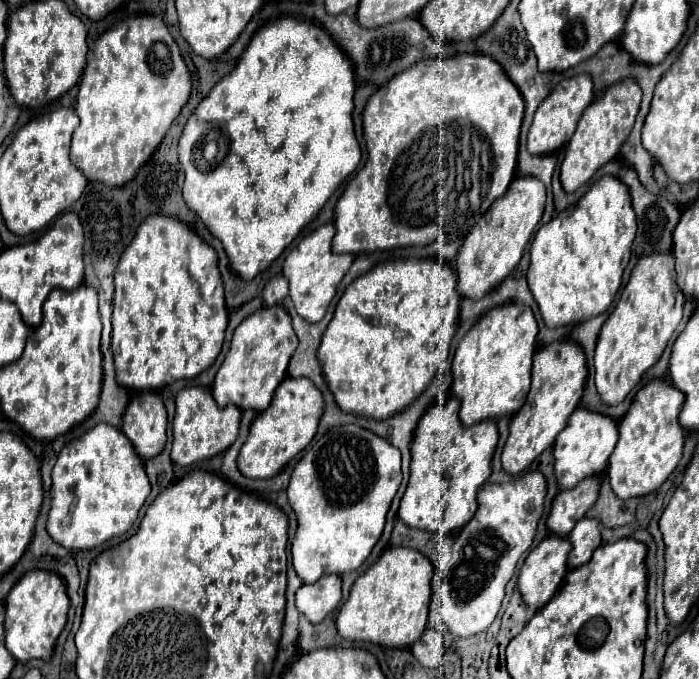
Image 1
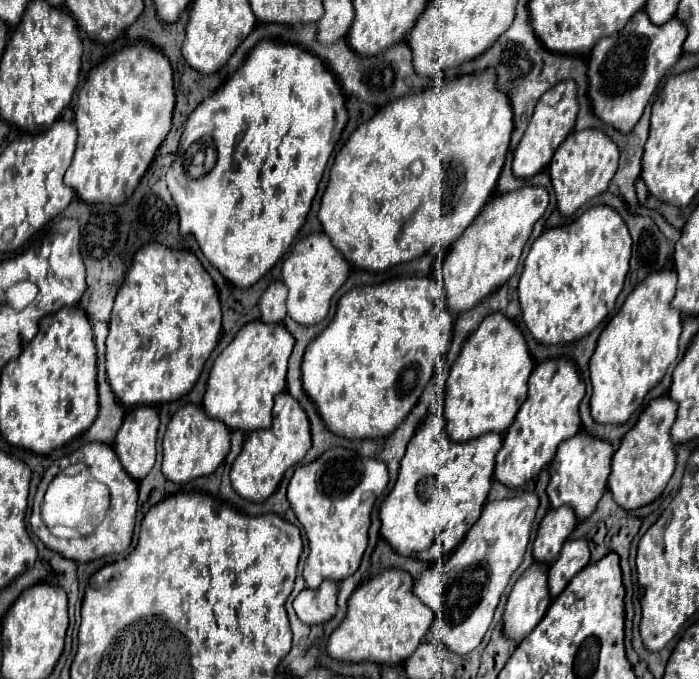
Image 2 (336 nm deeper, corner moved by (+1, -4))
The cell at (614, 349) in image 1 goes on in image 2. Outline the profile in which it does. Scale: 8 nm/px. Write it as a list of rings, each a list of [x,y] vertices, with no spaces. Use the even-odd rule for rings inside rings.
[[[674,270],[650,274],[628,294],[624,306],[602,330],[590,360],[590,414],[596,422],[624,424],[642,404],[648,390],[662,380],[666,368],[676,360],[678,340],[682,334],[682,314],[670,306],[674,292]]]

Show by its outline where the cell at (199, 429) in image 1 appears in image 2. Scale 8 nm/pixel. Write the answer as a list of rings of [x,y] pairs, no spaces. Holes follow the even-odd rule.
[[[184,404],[168,422],[164,442],[162,472],[172,482],[188,482],[212,474],[230,450],[230,430],[220,420],[208,418],[202,406]]]

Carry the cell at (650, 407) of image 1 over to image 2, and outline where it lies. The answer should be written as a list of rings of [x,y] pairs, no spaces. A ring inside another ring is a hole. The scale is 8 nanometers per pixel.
[[[660,396],[648,402],[644,412],[638,416],[636,424],[624,434],[620,448],[612,458],[612,472],[608,478],[608,488],[614,502],[624,510],[636,510],[640,506],[656,500],[676,468],[676,450],[670,436],[672,424],[676,420],[678,404],[668,396]]]

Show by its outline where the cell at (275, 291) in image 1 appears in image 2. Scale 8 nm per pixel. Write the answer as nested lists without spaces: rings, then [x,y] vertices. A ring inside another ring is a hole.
[[[282,280],[272,282],[266,292],[260,298],[260,312],[262,312],[262,322],[282,322],[286,316],[286,298],[288,290]]]

